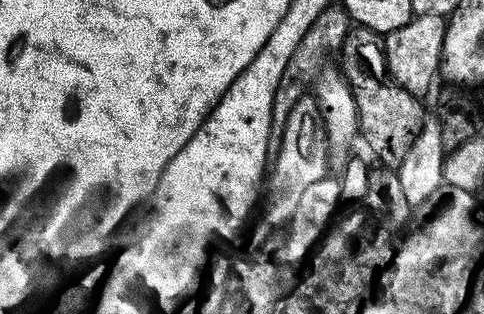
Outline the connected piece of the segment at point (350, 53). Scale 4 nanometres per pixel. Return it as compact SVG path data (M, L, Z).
M353 26L351 31L343 36L344 44L340 47L340 59L342 70L348 79L348 84L352 90L352 96L356 102L356 118L364 121L368 111L368 131L372 134L372 151L384 163L389 163L393 169L399 168L404 162L407 151L412 148L416 138L420 135L425 126L426 117L424 111L420 108L421 100L417 96L411 95L406 89L402 89L393 83L389 74L388 66L384 60L384 45L379 34L364 26Z

